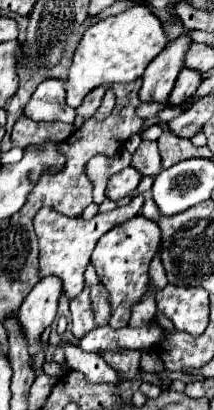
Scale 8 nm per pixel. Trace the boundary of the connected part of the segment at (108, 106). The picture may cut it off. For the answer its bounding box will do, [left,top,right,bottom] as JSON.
[93,88,115,120]

